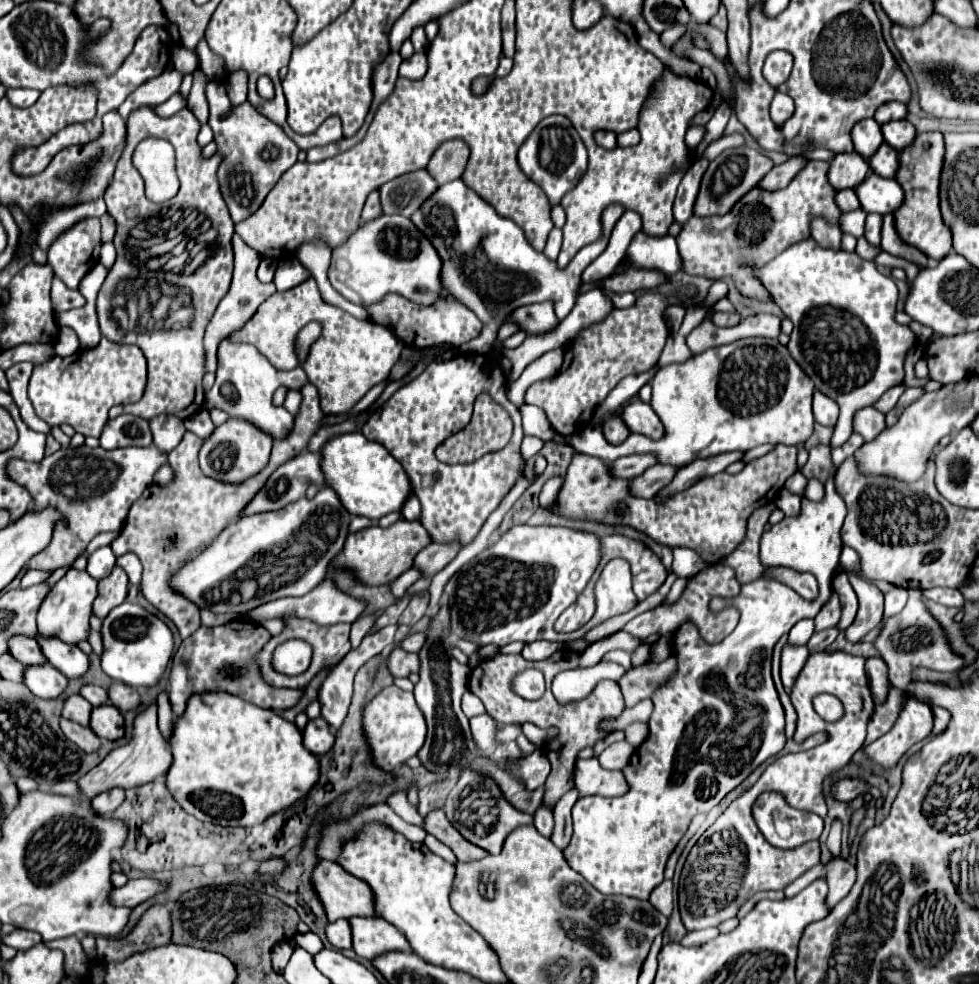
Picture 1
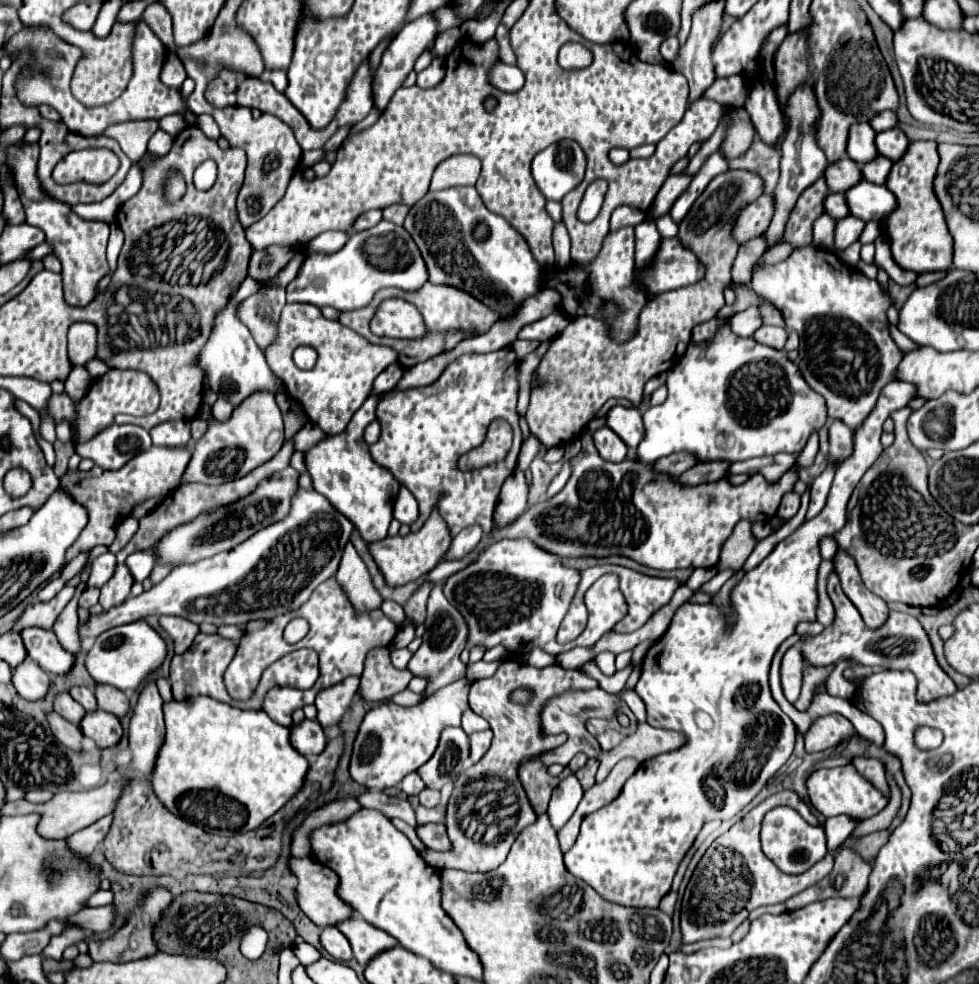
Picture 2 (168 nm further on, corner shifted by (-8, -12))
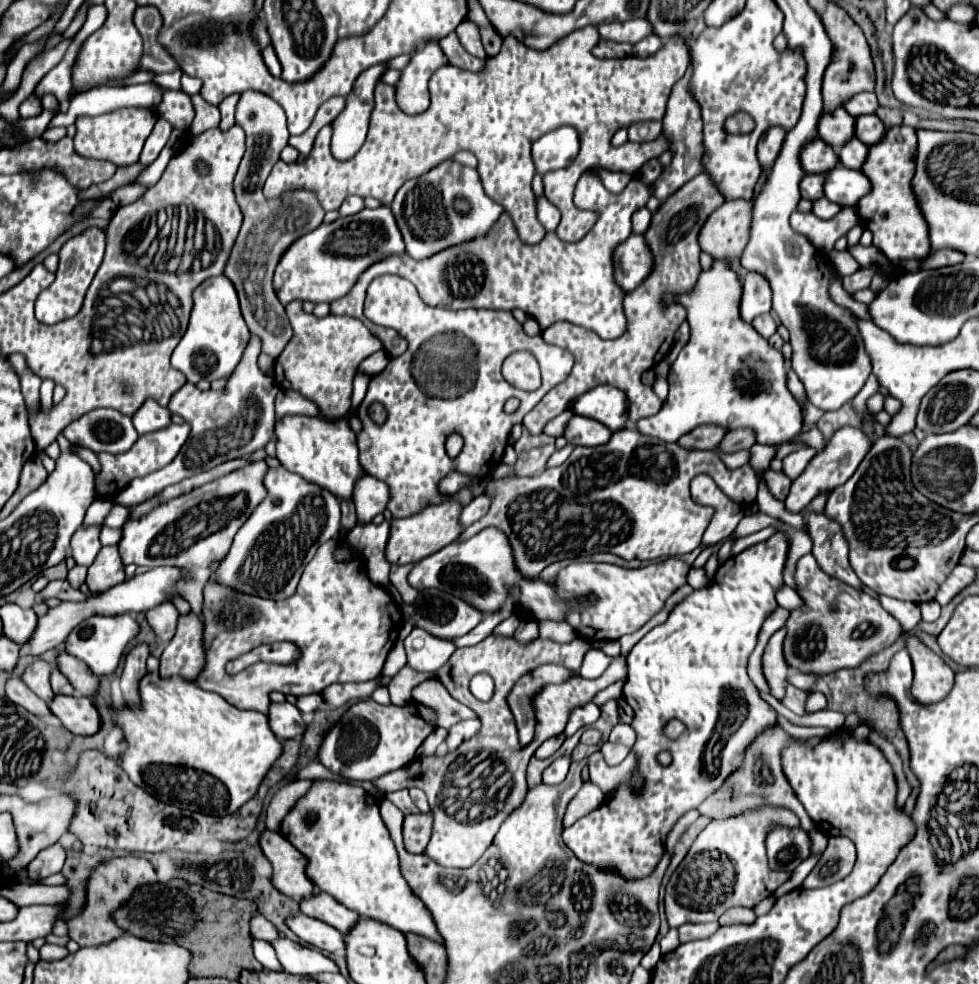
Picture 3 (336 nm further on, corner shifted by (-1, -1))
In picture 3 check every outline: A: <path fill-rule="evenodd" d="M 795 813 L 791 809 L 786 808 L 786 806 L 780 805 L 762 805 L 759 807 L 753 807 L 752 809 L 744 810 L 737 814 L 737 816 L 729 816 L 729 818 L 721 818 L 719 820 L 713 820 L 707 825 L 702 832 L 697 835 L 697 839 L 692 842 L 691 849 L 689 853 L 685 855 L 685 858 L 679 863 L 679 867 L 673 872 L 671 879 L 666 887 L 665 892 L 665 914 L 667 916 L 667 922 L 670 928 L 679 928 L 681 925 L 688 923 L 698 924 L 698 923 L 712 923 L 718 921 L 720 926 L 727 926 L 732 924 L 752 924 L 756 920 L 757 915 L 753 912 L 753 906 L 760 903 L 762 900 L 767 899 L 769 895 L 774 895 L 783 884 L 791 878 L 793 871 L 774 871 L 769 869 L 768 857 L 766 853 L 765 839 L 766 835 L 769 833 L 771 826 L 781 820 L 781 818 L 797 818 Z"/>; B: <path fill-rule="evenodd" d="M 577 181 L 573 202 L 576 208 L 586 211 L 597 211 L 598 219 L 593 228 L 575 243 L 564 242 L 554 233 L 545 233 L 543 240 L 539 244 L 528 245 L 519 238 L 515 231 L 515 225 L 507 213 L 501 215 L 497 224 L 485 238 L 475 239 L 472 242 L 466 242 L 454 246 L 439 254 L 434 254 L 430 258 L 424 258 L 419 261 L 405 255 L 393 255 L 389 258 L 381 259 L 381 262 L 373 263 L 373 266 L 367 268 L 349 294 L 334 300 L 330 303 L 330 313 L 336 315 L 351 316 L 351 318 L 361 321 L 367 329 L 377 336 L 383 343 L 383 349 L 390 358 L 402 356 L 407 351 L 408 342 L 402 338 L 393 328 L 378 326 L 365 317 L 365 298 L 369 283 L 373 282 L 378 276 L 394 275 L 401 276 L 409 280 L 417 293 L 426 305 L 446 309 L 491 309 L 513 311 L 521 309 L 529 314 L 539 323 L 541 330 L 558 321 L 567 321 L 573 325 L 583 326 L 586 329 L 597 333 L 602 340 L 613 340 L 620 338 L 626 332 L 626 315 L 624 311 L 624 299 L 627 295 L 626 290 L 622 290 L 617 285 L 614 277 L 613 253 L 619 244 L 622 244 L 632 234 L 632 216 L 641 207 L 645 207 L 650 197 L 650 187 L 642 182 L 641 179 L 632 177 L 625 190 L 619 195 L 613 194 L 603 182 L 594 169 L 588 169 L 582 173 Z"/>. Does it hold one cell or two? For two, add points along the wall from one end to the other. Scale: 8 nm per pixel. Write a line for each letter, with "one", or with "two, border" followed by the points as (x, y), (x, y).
A: two, border (752, 908), (745, 906), (729, 907), (718, 918), (718, 921)
B: one

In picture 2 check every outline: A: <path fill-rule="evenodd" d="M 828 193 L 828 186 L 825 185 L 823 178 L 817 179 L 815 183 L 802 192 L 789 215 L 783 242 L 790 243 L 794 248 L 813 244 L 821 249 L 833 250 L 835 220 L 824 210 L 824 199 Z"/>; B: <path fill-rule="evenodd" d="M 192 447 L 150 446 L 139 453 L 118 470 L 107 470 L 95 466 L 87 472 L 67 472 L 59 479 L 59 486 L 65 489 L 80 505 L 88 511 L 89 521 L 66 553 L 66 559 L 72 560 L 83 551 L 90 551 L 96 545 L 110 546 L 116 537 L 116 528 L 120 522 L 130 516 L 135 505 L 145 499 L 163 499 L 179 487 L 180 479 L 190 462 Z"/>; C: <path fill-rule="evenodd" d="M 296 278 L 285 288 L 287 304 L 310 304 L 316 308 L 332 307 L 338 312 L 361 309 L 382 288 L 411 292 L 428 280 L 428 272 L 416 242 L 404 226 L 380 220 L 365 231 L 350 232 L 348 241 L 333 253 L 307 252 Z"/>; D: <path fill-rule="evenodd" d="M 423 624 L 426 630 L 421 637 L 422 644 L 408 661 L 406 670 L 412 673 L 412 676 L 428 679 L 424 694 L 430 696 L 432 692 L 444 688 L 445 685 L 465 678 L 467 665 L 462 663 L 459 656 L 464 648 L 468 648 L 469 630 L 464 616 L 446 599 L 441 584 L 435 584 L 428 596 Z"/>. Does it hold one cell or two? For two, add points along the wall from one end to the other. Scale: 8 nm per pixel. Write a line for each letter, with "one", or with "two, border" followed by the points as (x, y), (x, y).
A: two, border (825, 212), (812, 224), (813, 243)
B: one
C: one
D: one

